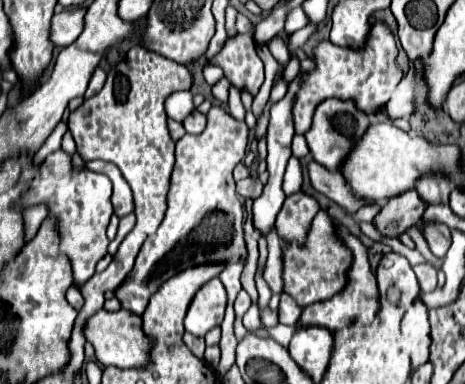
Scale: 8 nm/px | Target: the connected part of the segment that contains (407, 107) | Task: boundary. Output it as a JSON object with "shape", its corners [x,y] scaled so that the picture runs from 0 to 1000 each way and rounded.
{"shape":[[[886,188],[865,203],[865,214],[852,224],[843,255],[830,271],[834,307],[877,307],[890,292],[890,198]]]}

